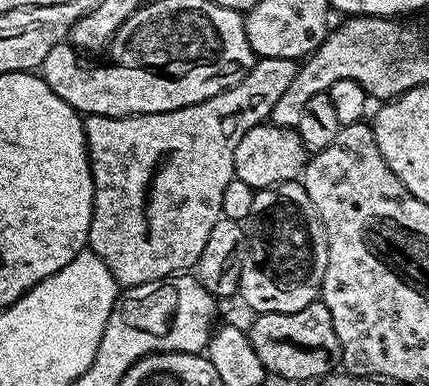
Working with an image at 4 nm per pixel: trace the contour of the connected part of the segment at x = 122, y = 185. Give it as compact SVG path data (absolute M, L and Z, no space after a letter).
M281 57L256 58L253 69L241 82L233 85L233 89L217 93L217 97L209 97L197 105L189 105L165 113L149 113L148 115L126 115L125 117L88 115L84 118L83 128L87 138L87 156L91 162L91 178L95 186L95 200L93 201L87 242L90 251L97 257L101 257L101 261L105 261L109 273L113 273L116 284L120 288L136 287L142 283L163 279L166 275L178 275L194 268L196 261L201 257L201 249L205 249L205 241L209 241L209 232L212 231L213 225L217 225L217 221L222 216L221 196L225 194L225 188L228 187L229 181L235 178L235 150L237 144L241 142L241 137L245 137L245 133L249 133L249 129L253 129L270 116L273 105L277 105L281 93L285 93L285 89L289 89L289 81L293 81L296 70L297 63L294 59L282 59Z

